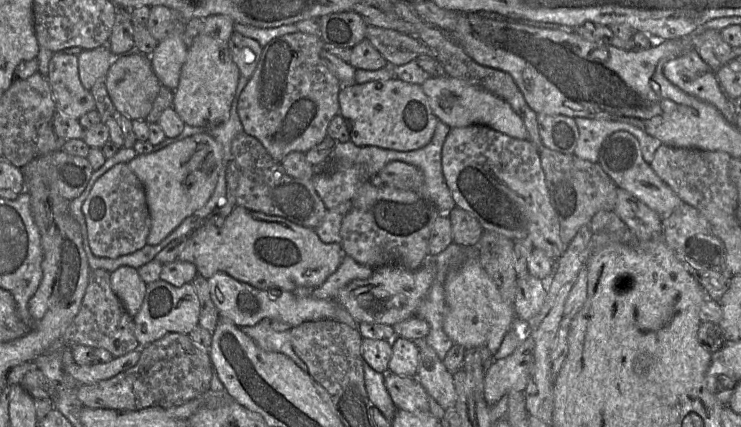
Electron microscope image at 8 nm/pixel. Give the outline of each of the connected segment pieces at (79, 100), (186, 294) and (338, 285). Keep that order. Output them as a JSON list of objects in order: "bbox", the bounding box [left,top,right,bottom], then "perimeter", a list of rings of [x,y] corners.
[{"bbox":[47,52,96,120],"perimeter":[[[54,52],[47,79],[55,101],[56,112],[79,120],[96,109],[95,100],[79,78],[78,55]]]},{"bbox":[133,279,200,347],"perimeter":[[[161,279],[147,284],[146,293],[139,312],[133,317],[135,337],[141,347],[147,346],[168,333],[188,335],[199,321],[200,302],[192,283],[175,287]]]},{"bbox":[311,255,374,299],"perimeter":[[[344,255],[337,270],[319,287],[312,290],[311,296],[317,299],[336,299],[338,292],[353,280],[367,279],[374,269],[356,262],[349,255]]]}]

